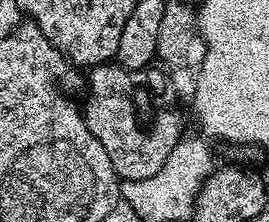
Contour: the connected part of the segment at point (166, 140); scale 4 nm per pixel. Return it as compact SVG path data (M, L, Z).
M99 65L90 72L90 75L91 100L88 101L87 107L85 106L88 131L93 133L93 137L103 146L105 153L109 153L109 161L120 180L141 180L145 177L153 177L153 173L157 173L157 169L165 165L169 153L173 153L177 142L174 125L159 123L158 117L151 115L151 95L139 84L140 76L136 72L126 71L118 65Z

